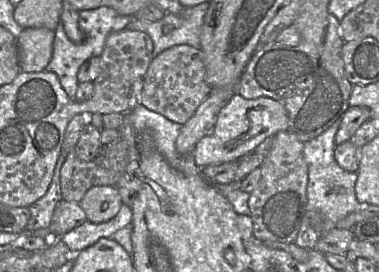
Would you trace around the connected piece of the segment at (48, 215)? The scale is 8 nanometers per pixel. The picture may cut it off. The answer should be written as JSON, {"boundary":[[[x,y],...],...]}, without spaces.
{"boundary":[[[61,151],[47,193],[28,207],[30,211],[30,219],[26,229],[22,233],[33,234],[37,230],[49,228],[55,207],[58,202],[62,200],[61,169],[67,155],[67,152]]]}

